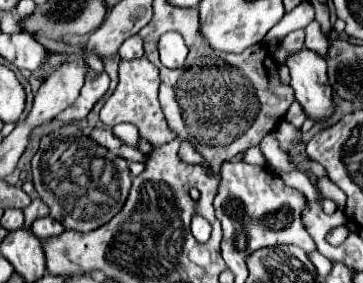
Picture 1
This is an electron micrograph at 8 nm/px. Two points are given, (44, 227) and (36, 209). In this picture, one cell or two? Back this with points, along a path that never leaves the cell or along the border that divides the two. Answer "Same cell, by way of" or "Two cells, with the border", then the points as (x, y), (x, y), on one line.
Two cells, with the border (31, 229), (31, 226), (33, 225), (33, 222), (35, 222), (35, 220), (38, 220), (39, 218), (49, 215)

